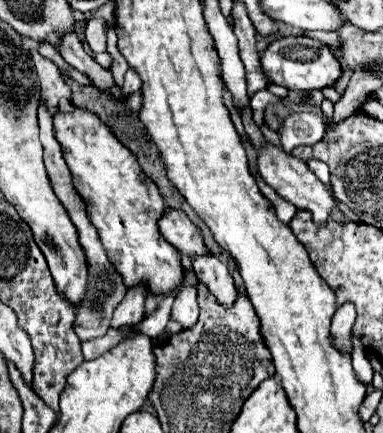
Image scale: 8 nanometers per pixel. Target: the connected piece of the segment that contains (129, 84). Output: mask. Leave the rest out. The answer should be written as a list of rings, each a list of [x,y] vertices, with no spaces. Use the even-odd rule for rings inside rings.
[[[129,68],[129,70],[125,72],[123,92],[127,92],[127,94],[133,94],[133,92],[137,92],[139,88],[141,88],[141,78],[139,78],[139,74],[137,74],[133,68]]]

